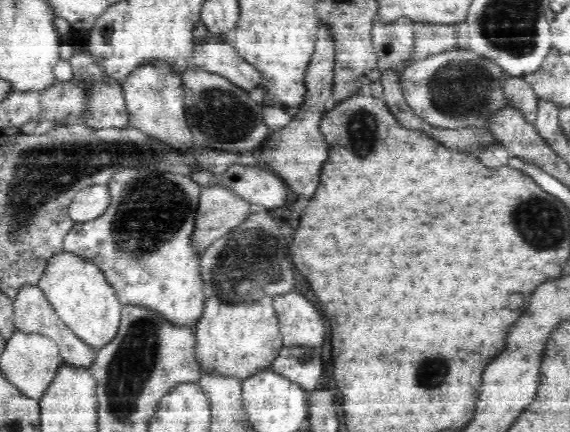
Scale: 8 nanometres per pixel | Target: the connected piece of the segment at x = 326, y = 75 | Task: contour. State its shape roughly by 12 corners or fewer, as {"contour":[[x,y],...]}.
{"contour":[[320,23],[306,95],[258,156],[293,194],[311,198],[329,143],[334,43]]}

